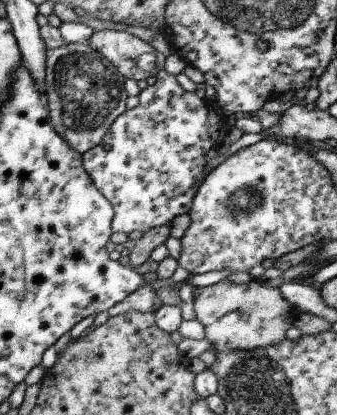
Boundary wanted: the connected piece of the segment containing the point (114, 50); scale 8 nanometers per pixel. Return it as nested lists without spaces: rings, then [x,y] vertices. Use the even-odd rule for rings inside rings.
[[[105,29],[92,32],[86,39],[87,44],[103,55],[122,74],[125,79],[140,81],[146,77],[156,76],[163,69],[164,56],[149,43],[140,40],[126,31]],[[140,55],[152,55],[154,67],[152,71],[144,71],[138,67]]]

